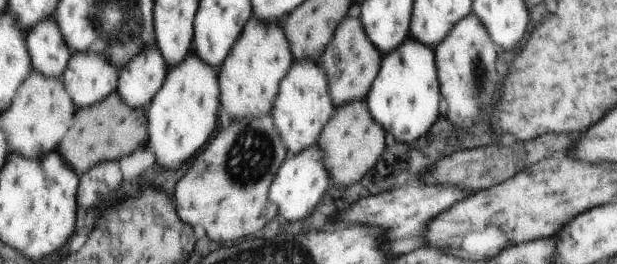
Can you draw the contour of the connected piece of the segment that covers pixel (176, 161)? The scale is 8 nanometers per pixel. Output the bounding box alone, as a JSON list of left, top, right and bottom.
[145,53,216,171]

